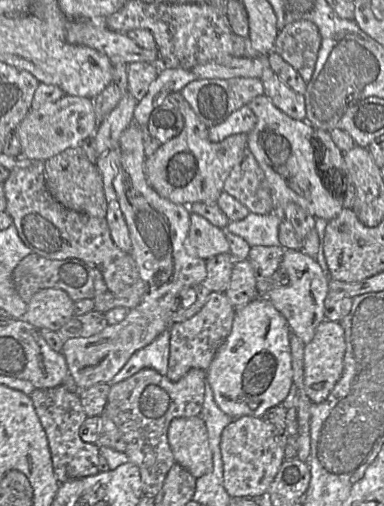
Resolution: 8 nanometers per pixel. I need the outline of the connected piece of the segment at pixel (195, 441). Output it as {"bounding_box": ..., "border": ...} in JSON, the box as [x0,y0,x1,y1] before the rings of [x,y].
{"bounding_box":[167,416,212,478],"border":[[[200,416],[174,418],[168,427],[167,437],[176,463],[195,478],[212,470],[208,431]]]}

